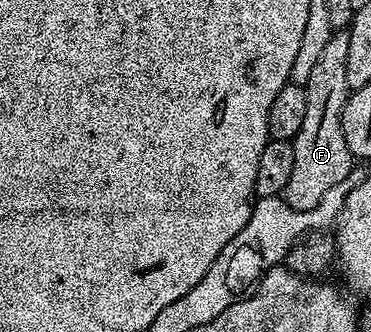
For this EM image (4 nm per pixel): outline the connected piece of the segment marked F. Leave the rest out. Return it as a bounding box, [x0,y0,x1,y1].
[281,32,353,211]

